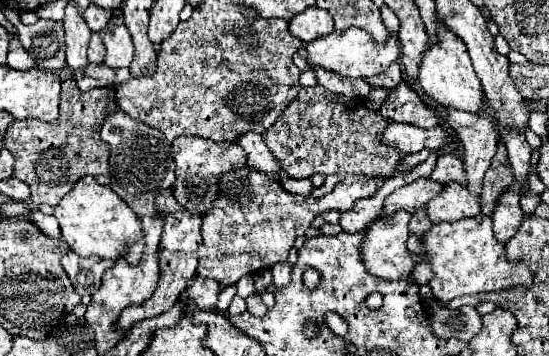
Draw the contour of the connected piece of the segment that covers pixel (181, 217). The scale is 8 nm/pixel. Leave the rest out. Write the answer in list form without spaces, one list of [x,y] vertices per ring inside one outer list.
[[[163,190],[155,202],[155,208],[157,212],[163,214],[163,234],[161,234],[161,242],[159,242],[159,270],[161,270],[161,276],[159,276],[159,284],[153,292],[151,298],[147,298],[143,304],[139,306],[127,306],[115,328],[121,330],[121,332],[129,332],[133,328],[133,324],[145,320],[145,318],[153,318],[153,316],[159,316],[163,312],[167,312],[181,296],[181,292],[187,288],[189,280],[195,276],[195,268],[197,268],[197,262],[199,262],[199,246],[201,246],[201,218],[199,216],[193,216],[191,212],[183,210],[181,204],[175,202],[171,190]]]

